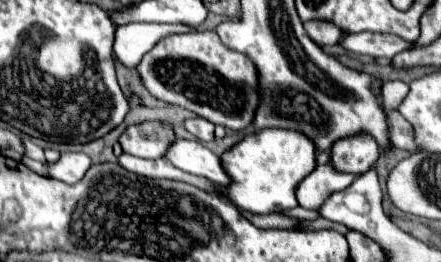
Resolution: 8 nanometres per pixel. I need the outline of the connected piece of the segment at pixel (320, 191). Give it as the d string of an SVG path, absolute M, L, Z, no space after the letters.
M330 164L316 166L312 174L308 174L296 188L296 200L306 210L318 210L320 204L328 196L332 196L338 190L344 190L354 180L352 174L336 172Z

